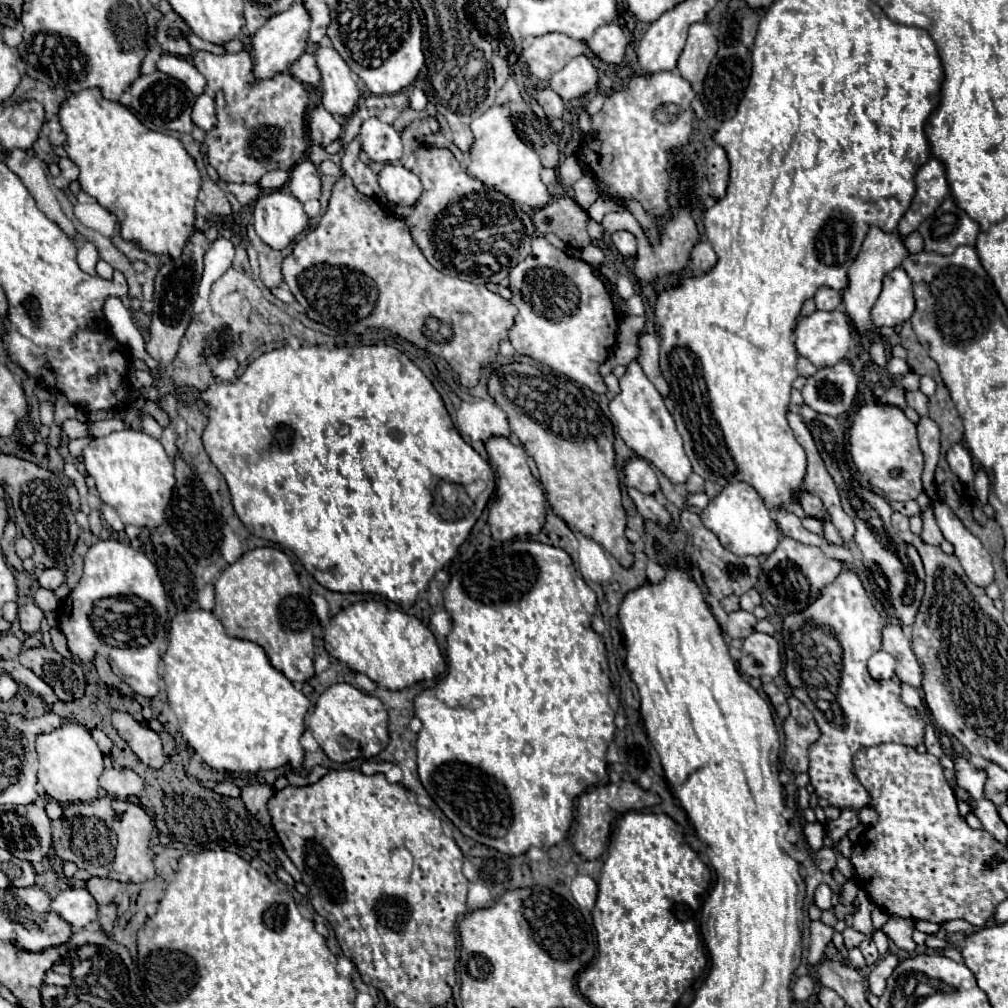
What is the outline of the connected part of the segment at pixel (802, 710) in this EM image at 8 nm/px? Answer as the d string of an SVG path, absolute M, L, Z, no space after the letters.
M789 697L789 709L791 713L783 723L785 741L782 761L789 771L803 773L809 767L807 749L811 743L815 743L821 737L821 731L813 715L807 711L807 707L799 699Z

